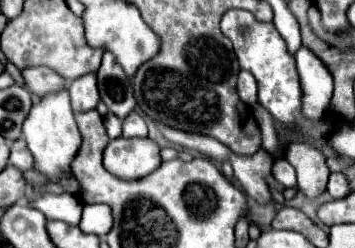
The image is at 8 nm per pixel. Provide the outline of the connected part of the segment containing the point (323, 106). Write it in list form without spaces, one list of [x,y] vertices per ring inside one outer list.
[[[304,46],[296,52],[296,68],[302,86],[302,116],[308,122],[318,122],[328,112],[332,98],[332,78],[326,66]]]

